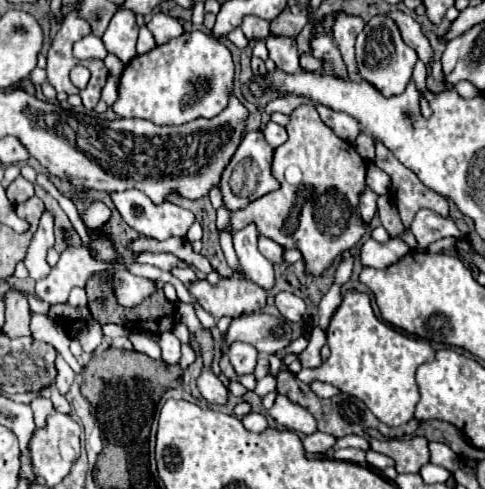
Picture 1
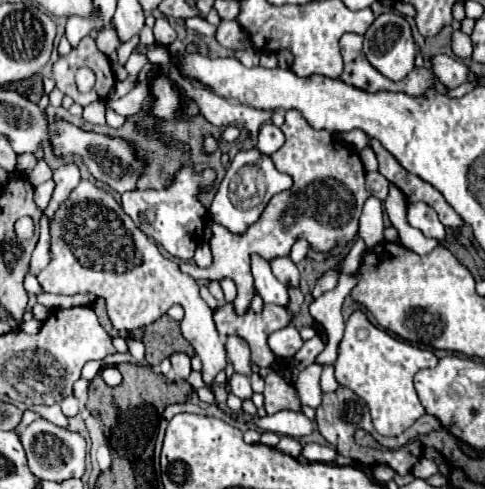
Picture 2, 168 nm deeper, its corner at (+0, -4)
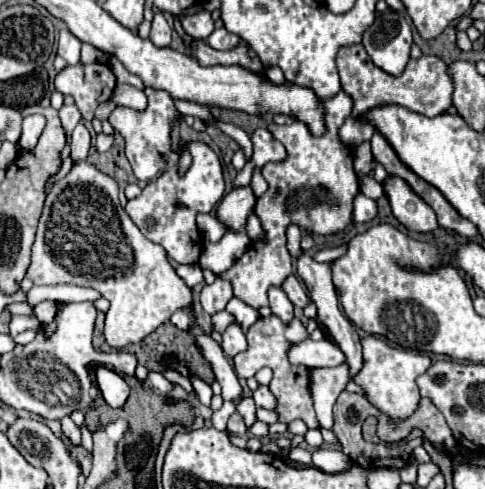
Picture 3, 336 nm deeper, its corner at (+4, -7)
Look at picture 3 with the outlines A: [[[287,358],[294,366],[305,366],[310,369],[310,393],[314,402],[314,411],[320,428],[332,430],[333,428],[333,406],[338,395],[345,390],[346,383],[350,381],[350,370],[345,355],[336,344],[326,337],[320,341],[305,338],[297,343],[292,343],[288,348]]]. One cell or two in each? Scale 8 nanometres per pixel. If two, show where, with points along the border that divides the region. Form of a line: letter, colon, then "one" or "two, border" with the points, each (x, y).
A: two, border (345, 360), (334, 366), (317, 366), (310, 370)

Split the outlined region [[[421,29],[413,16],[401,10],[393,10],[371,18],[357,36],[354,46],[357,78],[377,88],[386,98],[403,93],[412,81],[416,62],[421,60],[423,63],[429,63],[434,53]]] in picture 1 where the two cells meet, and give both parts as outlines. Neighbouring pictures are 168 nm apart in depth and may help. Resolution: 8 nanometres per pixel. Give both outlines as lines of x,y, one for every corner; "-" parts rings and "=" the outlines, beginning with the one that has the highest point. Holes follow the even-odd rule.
401,10
387,12
386,16
391,17
391,20
395,22
403,41
417,52
419,60
423,63
429,63
432,60
434,50
430,46
428,38
424,36
420,24
414,20
413,16
=
378,14
365,24
356,38
354,49
357,78
377,88
382,96
397,96
411,83
413,69
419,61
417,52
403,41
398,26
386,14

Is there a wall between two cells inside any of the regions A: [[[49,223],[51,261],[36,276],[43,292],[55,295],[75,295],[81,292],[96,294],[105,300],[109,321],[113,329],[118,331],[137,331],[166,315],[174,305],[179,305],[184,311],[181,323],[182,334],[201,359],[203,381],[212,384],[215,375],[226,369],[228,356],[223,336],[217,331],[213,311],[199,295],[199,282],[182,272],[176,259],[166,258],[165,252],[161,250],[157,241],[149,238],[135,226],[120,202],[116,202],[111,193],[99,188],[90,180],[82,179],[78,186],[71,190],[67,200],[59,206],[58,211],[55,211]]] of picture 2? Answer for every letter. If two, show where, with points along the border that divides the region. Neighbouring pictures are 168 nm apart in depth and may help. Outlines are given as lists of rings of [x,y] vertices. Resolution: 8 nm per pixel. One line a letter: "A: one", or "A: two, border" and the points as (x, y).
A: one

